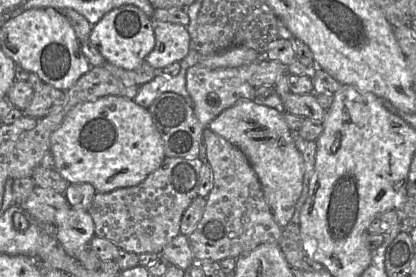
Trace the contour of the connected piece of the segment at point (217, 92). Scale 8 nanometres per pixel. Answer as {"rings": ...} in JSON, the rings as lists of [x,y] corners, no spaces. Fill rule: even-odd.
{"rings":[[[259,59],[248,65],[232,68],[208,69],[197,63],[187,69],[186,89],[194,102],[194,113],[203,128],[223,110],[234,105],[239,99],[255,100],[255,89],[250,78],[258,68]]]}

